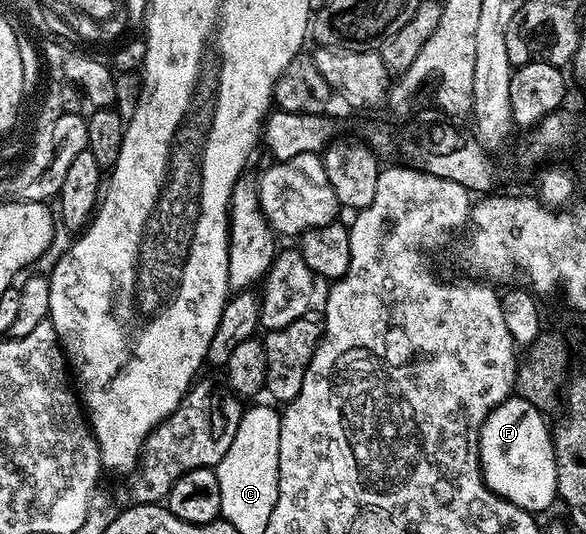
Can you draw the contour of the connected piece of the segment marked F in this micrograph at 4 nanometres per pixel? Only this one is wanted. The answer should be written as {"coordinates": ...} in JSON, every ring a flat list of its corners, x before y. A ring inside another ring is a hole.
{"coordinates":[[509,397,503,399,503,401,495,407,490,414,486,417,486,421,480,427,480,472,484,478,484,484,490,488,498,497,502,497,506,501,510,501,514,505,518,505,524,511,530,511,533,513,541,513,552,502,557,502,558,496,556,493,556,450,552,444,552,431,550,430,550,423,546,420,545,412,540,411,536,406,530,401,521,399,519,397]]}

